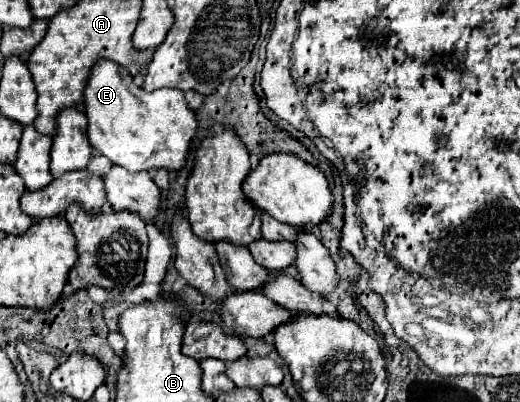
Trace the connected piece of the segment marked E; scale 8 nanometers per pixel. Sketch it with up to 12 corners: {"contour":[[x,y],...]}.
{"contour":[[92,65],[88,141],[128,171],[180,169],[196,117],[180,89],[144,91]]}

